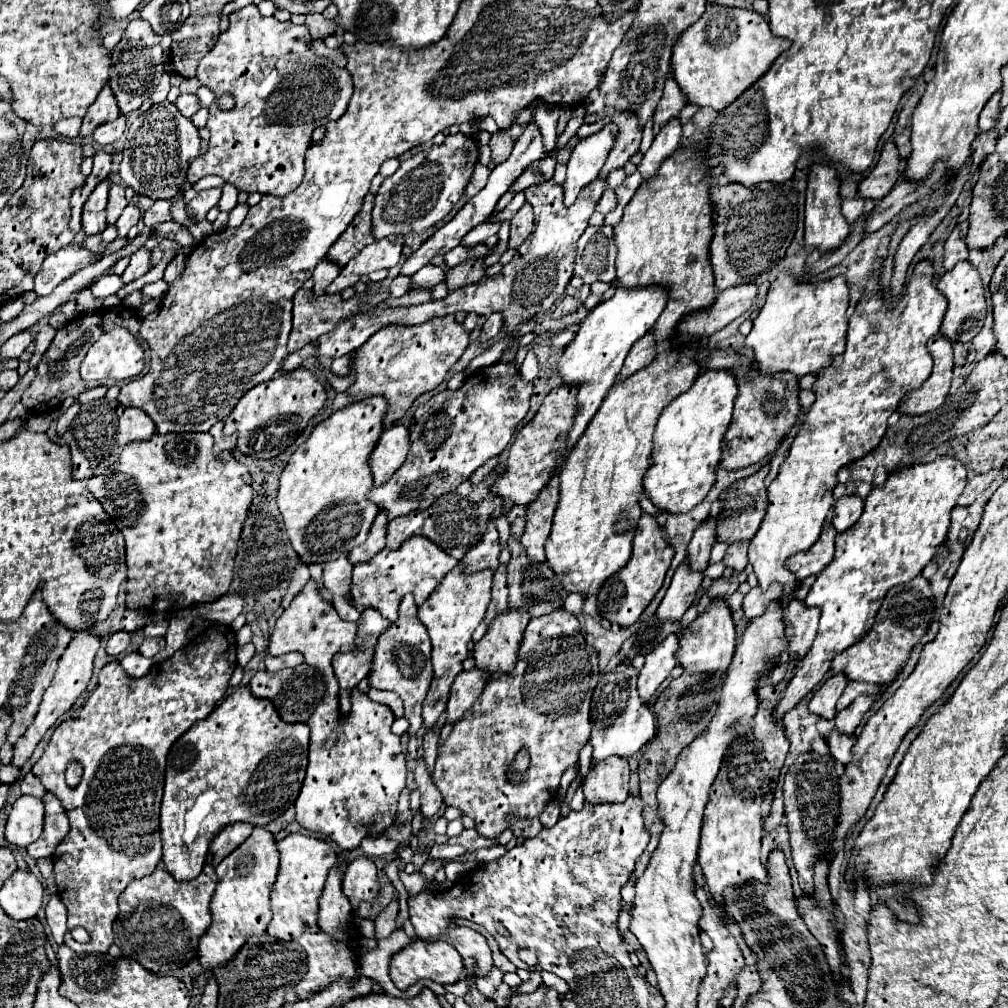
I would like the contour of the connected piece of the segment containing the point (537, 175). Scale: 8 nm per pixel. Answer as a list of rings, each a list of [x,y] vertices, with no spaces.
[[[552,156],[536,160],[536,162],[532,162],[532,166],[528,166],[528,170],[524,170],[524,174],[520,174],[520,178],[510,186],[510,190],[522,192],[528,186],[542,184],[554,176],[554,168],[556,168],[556,160]]]

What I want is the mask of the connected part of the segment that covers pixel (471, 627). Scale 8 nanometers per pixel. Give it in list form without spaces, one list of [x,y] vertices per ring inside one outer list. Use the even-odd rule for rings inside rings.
[[[456,566],[450,574],[446,574],[446,578],[440,582],[440,586],[418,608],[418,618],[430,634],[432,664],[434,664],[434,680],[432,680],[432,686],[430,686],[428,698],[424,700],[424,710],[422,710],[426,730],[430,730],[438,722],[440,714],[446,710],[450,686],[452,686],[454,678],[462,672],[462,662],[470,654],[468,644],[490,604],[492,574],[494,574],[492,570],[484,570],[478,574],[462,574],[462,570]]]

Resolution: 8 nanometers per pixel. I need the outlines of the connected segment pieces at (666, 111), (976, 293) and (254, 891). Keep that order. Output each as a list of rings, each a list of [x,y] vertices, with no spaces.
[[[672,74],[664,86],[664,96],[660,100],[660,104],[656,106],[656,112],[654,112],[654,136],[660,132],[660,128],[672,120],[672,118],[678,118],[680,110],[686,106],[686,98],[684,94],[680,92],[680,88],[676,86]]]
[[[958,262],[952,270],[944,272],[942,278],[938,280],[938,290],[946,296],[948,300],[948,310],[944,314],[940,332],[956,342],[956,340],[970,340],[980,332],[980,326],[984,324],[984,316],[986,316],[986,298],[984,298],[984,288],[982,288],[982,280],[976,268],[970,266],[970,262]]]
[[[256,826],[242,846],[238,846],[216,868],[218,884],[210,902],[212,924],[200,938],[200,962],[204,968],[226,964],[242,948],[242,944],[254,936],[264,934],[272,918],[270,912],[270,888],[278,876],[278,848],[274,834]]]

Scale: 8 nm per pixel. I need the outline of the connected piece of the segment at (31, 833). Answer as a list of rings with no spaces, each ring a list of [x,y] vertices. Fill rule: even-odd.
[[[20,796],[6,822],[6,842],[16,848],[26,848],[40,838],[44,824],[44,804],[34,796]]]

